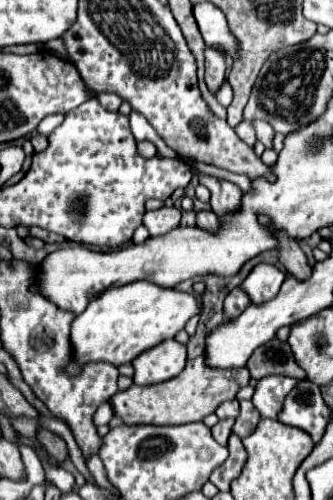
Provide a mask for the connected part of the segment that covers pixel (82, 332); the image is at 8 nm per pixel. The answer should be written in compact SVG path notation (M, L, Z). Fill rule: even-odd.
M135 282L129 286L117 286L105 290L89 302L83 314L71 322L71 362L65 366L67 374L77 376L89 362L107 362L123 366L135 360L143 350L157 346L159 342L173 338L185 322L199 314L199 304L191 294L179 290L161 290L153 282Z

